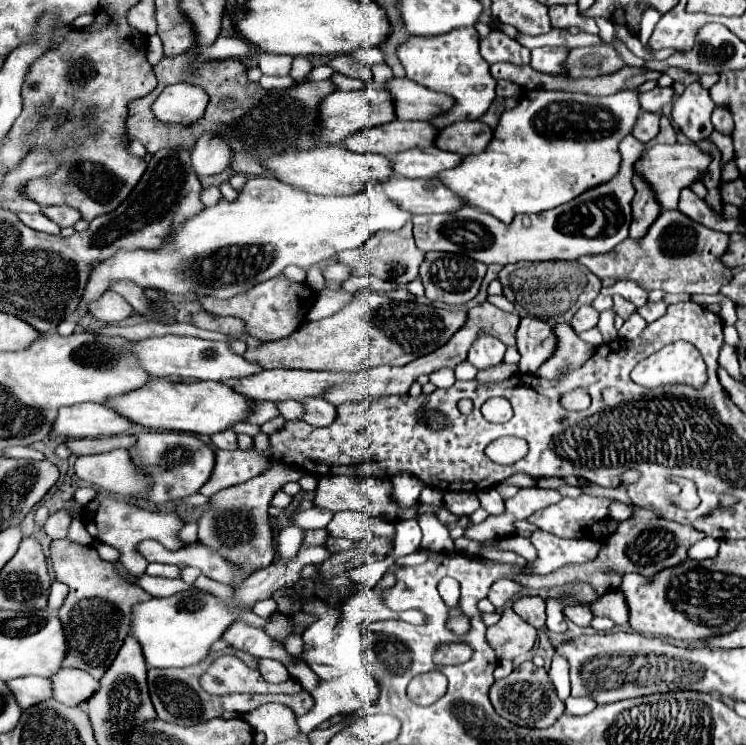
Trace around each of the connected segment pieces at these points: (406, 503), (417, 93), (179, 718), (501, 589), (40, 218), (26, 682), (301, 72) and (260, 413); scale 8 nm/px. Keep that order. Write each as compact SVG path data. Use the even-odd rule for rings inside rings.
M396 474L392 476L392 483L394 499L402 509L412 507L424 488L424 482L412 474Z
M394 78L388 90L396 100L396 116L400 120L432 120L454 106L454 98L428 90L408 78Z
M226 648L222 652L212 652L210 658L206 658L206 662L188 666L188 668L170 668L170 670L158 670L158 668L150 668L148 670L148 686L150 686L150 698L152 704L158 712L158 718L164 722L172 722L172 724L180 724L180 726L192 726L198 722L206 722L212 718L222 716L222 712L238 712L238 714L246 714L256 710L258 706L266 704L266 702L278 702L288 706L296 716L306 714L312 708L312 696L302 690L296 696L266 696L266 694L228 694L228 696L212 696L208 692L204 692L204 688L200 686L200 676L208 670L210 662L222 654L234 654L238 658L242 658L250 668L258 668L258 658L246 652L240 652L236 648Z
M498 580L492 584L488 600L496 606L496 608L504 608L514 596L522 594L522 584L514 582L514 580Z
M20 212L18 214L18 218L28 226L28 228L32 228L32 230L38 230L38 232L46 232L46 234L60 234L60 228L48 218L48 216L44 216L44 214L24 214L24 212Z
M24 676L24 678L10 680L8 686L14 690L14 696L18 698L18 704L22 708L30 708L30 706L34 706L38 702L44 702L44 700L52 698L50 678Z
M294 58L290 76L294 78L294 82L304 82L308 78L310 70L312 70L312 62L308 58Z
M256 402L254 414L250 414L248 422L262 426L264 422L272 420L272 418L274 418L274 416L278 416L278 414L280 414L280 410L278 410L278 406L276 406L274 402Z

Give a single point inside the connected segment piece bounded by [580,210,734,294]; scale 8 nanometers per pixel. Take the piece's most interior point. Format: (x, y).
(677, 254)

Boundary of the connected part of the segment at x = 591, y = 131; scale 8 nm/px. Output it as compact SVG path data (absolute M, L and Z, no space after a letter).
M532 90L516 108L502 114L490 148L482 154L464 158L458 170L446 170L438 180L450 186L466 204L482 208L498 220L510 224L516 214L544 212L554 206L562 206L574 200L578 194L610 182L620 170L618 144L628 136L640 114L640 102L636 90L618 90L612 96L592 96L566 90Z

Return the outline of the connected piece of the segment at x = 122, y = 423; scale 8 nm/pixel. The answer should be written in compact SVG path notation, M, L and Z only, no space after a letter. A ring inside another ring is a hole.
M74 404L62 408L56 422L52 436L64 438L86 438L86 436L114 436L126 434L134 422L118 414L116 410L108 408L106 404Z

